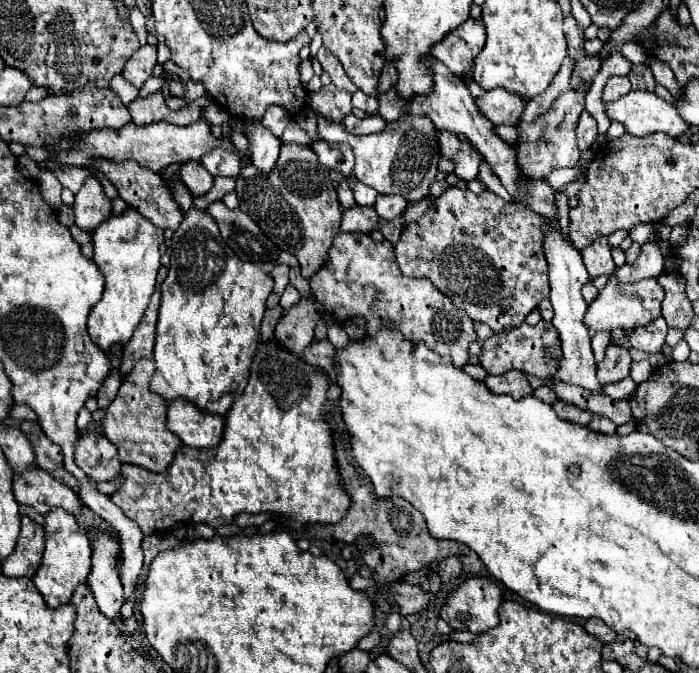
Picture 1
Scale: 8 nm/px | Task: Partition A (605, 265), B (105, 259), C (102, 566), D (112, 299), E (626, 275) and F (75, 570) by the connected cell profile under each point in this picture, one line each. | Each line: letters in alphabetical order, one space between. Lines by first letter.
A
B D
C
E
F

